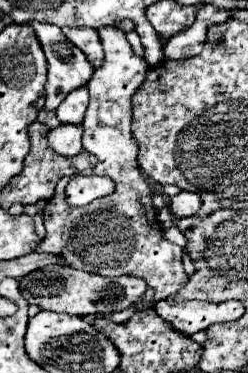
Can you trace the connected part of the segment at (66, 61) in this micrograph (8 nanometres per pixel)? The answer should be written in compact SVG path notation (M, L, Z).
M31 21L29 23L43 47L43 53L47 57L47 65L49 65L49 81L47 81L47 101L45 107L55 111L59 107L59 103L65 99L65 95L81 85L85 85L89 81L89 69L91 63L85 59L85 55L81 55L81 49L77 49L63 33L57 25L49 25L49 23L39 23L39 21Z

